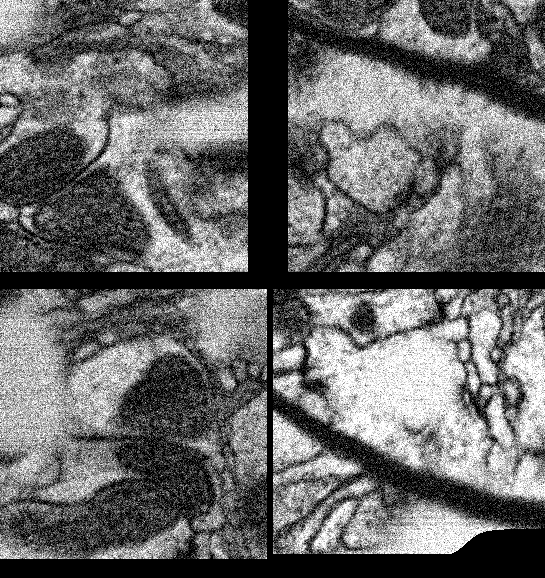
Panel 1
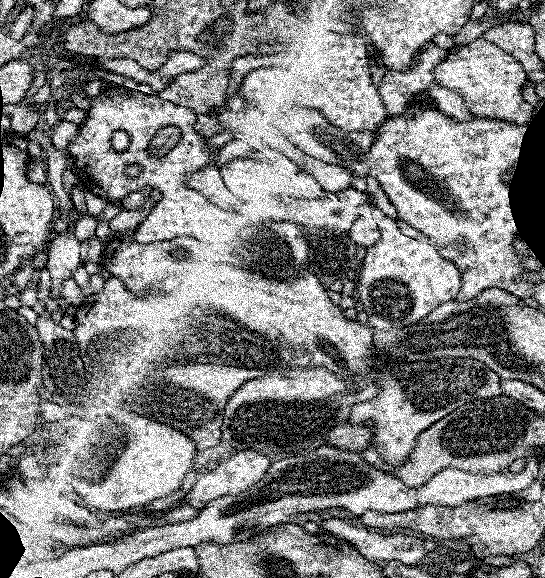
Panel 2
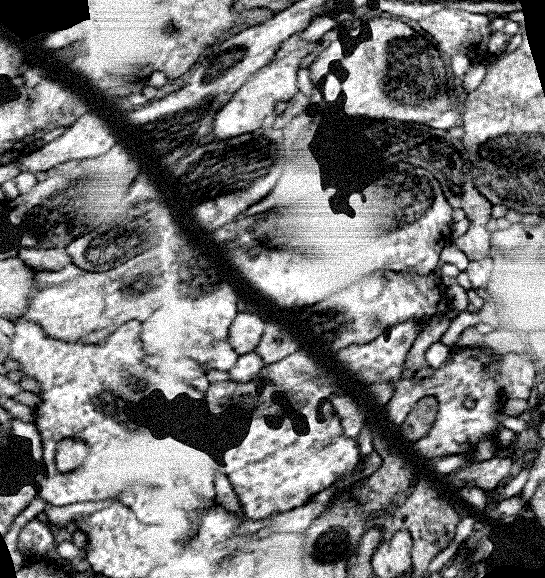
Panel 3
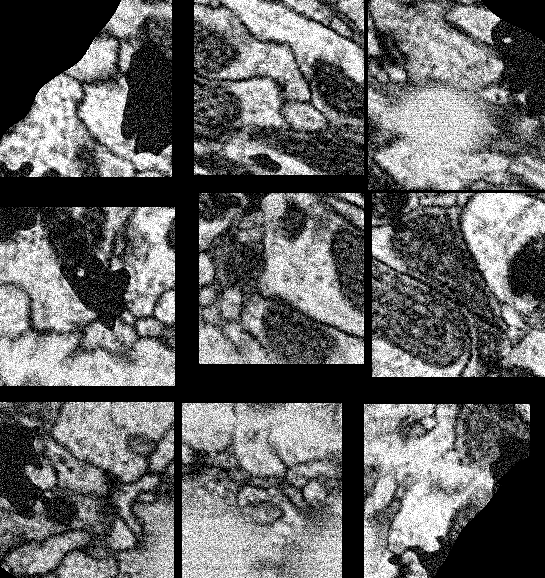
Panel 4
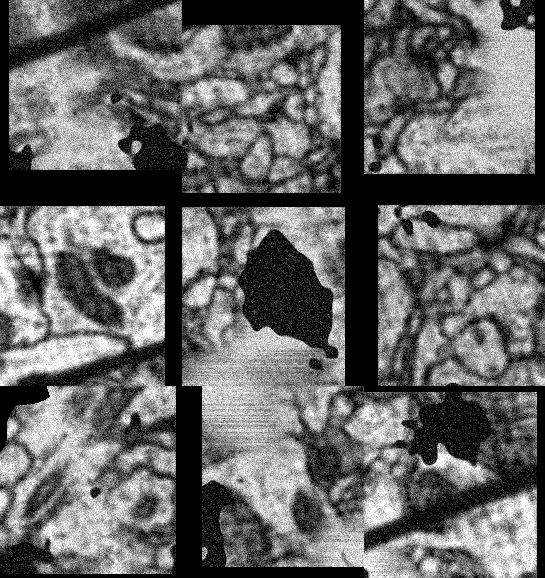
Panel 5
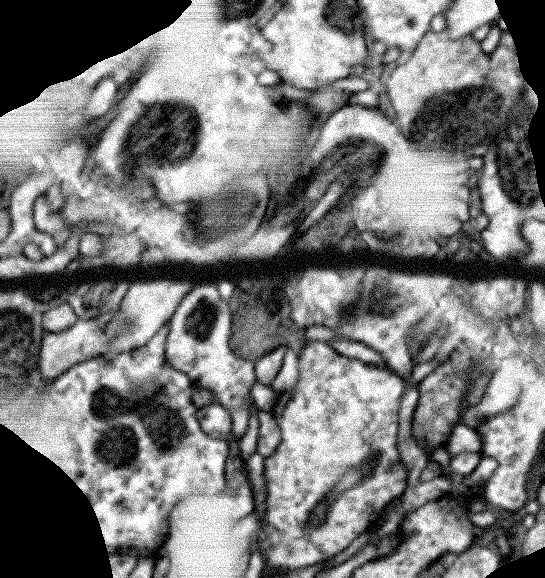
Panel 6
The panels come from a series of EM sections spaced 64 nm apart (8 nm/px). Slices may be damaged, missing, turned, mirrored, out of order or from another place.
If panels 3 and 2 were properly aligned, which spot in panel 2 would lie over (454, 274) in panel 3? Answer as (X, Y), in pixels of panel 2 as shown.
(91, 268)

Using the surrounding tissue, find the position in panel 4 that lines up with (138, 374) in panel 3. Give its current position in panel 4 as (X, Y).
(99, 231)

